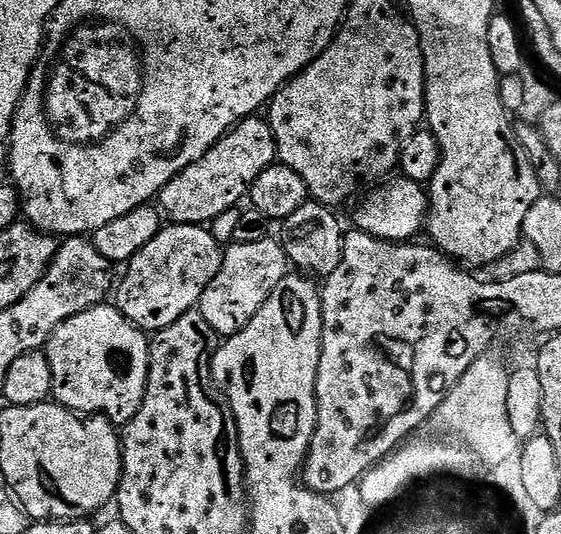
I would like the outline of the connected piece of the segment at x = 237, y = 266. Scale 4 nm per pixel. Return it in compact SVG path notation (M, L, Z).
M272 237L259 240L259 244L232 245L221 255L221 267L211 280L211 284L203 292L199 309L206 318L207 324L215 328L218 336L232 336L240 332L244 326L267 304L271 292L282 282L285 275L290 273L291 263L285 255L285 247Z

